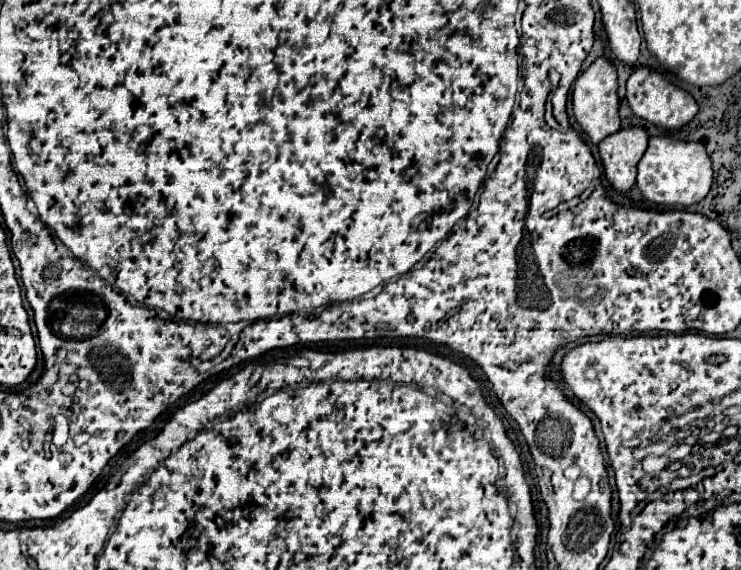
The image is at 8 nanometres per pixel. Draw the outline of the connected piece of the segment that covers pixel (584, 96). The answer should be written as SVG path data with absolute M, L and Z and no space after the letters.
M605 56L597 58L573 84L573 112L579 126L591 138L593 144L599 144L605 136L621 128L619 122L619 96L617 96L617 70L611 60Z

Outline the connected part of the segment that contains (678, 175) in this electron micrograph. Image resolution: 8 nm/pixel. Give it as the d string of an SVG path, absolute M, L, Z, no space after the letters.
M669 136L649 138L649 148L637 164L637 186L641 194L663 206L691 206L703 200L713 182L711 158L701 142L683 142Z

